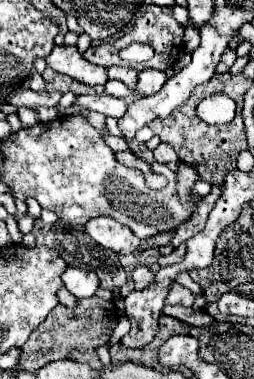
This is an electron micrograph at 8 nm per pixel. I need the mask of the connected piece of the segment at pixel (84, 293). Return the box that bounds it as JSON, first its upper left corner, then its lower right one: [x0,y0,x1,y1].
[62,267,100,299]

